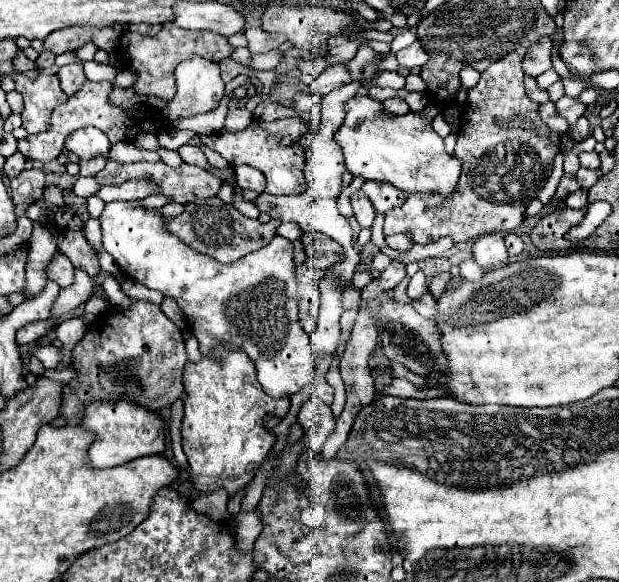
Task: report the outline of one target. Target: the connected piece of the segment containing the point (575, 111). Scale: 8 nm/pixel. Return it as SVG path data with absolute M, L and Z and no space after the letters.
M569 96L559 98L555 104L557 104L557 112L569 122L569 126L573 126L577 122L577 118L583 116L583 112L587 108L587 104L579 102L577 98L569 98Z

